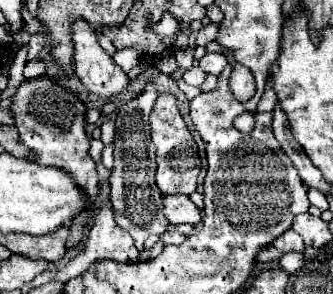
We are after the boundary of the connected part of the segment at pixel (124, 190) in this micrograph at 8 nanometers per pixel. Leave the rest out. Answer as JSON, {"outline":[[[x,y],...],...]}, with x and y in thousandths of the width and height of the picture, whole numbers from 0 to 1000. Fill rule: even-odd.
{"outline":[[[447,279],[423,327],[387,340],[381,361],[363,361],[363,381],[345,408],[345,483],[339,483],[345,565],[333,592],[339,728],[351,769],[399,803],[411,850],[429,850],[429,830],[453,796],[483,803],[508,769],[489,728],[489,667],[465,626],[465,578],[471,578],[465,497],[447,456],[447,388],[459,374],[465,340],[471,306],[465,286]]]}

